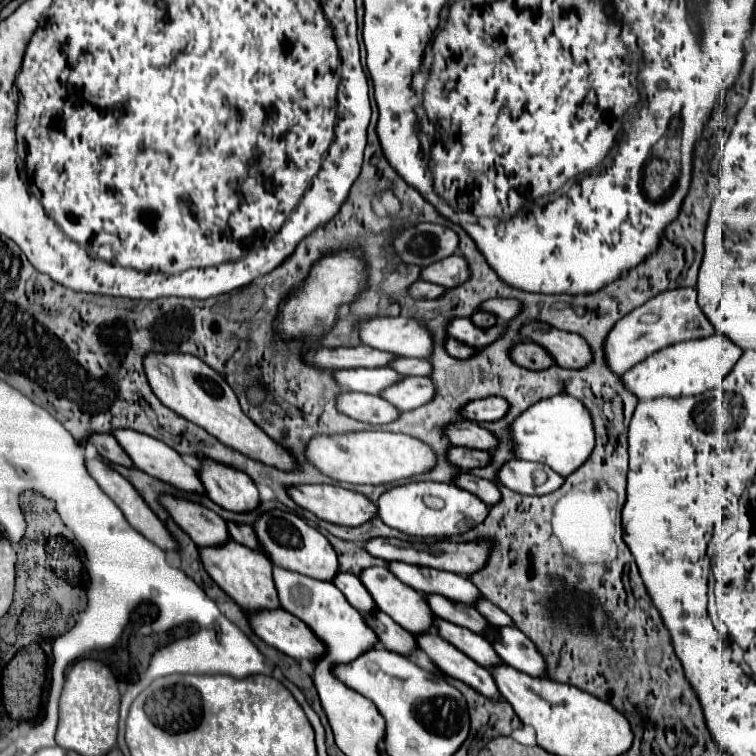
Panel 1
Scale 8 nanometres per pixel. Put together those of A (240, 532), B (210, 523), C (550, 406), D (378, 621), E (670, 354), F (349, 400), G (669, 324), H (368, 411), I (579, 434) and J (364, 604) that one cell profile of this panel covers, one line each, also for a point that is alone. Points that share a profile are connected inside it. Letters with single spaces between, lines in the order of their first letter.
A
B
C I
D
E
F H
G
J

